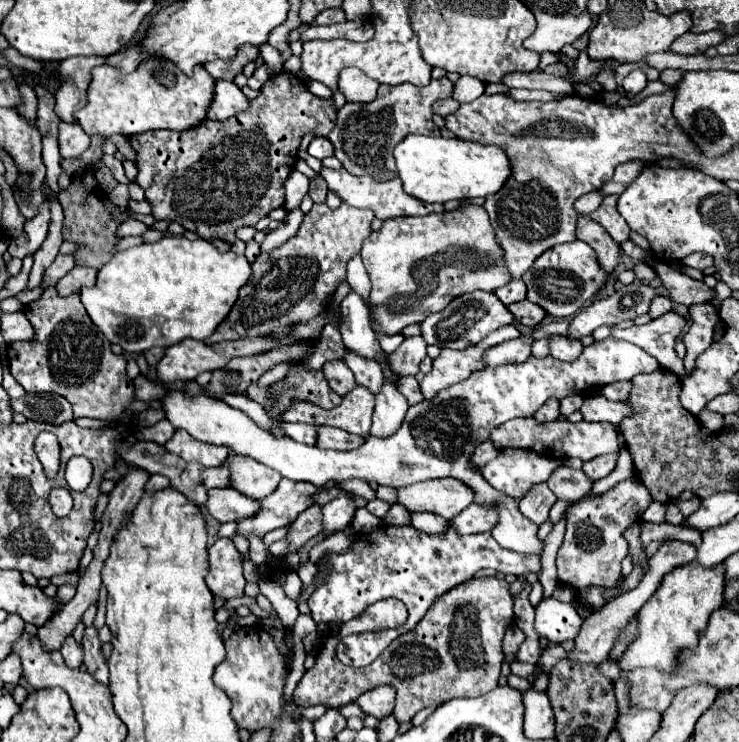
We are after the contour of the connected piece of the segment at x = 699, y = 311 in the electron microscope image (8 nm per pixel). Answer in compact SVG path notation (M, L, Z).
M710 303L708 305L690 305L688 311L692 315L692 327L688 329L688 333L682 339L684 345L686 345L686 356L683 359L685 374L681 379L694 371L696 357L700 353L704 353L706 347L712 345L714 325L718 321L718 311Z

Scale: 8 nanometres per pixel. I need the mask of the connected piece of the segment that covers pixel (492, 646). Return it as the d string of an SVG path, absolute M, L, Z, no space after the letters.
M474 577L470 581L464 581L462 585L456 585L448 593L440 595L440 599L434 601L434 605L430 605L428 613L416 625L416 629L396 637L396 641L392 641L392 645L388 645L388 649L384 649L384 653L364 669L352 669L340 663L336 656L336 646L340 636L324 635L320 639L320 649L314 667L304 673L298 687L294 689L294 703L300 707L312 707L312 705L342 707L346 703L356 701L362 693L366 693L372 687L392 685L398 691L394 717L402 723L402 721L412 721L412 717L424 707L446 703L454 697L480 697L498 685L500 663L504 659L502 637L506 629L514 623L512 605L514 599L508 593L508 583L502 577L482 577L482 579Z

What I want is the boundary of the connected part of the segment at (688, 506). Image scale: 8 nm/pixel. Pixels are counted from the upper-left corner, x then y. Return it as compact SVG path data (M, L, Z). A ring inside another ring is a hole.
M693 497L692 500L684 501L677 498L672 500L672 503L676 503L676 505L680 507L684 517L687 518L700 507L701 501L698 497Z

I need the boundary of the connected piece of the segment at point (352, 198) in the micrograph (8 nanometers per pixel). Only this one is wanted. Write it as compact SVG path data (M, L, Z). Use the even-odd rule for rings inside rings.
M326 167L322 169L322 175L324 175L324 181L328 183L328 189L334 191L342 203L354 205L354 207L364 207L364 209L370 207L374 211L374 215L382 221L392 219L392 217L404 217L404 215L428 215L428 213L444 211L442 203L424 203L424 201L404 193L400 179L378 183L378 181L372 181L372 177L354 177L346 169L334 171L334 169L326 169Z

